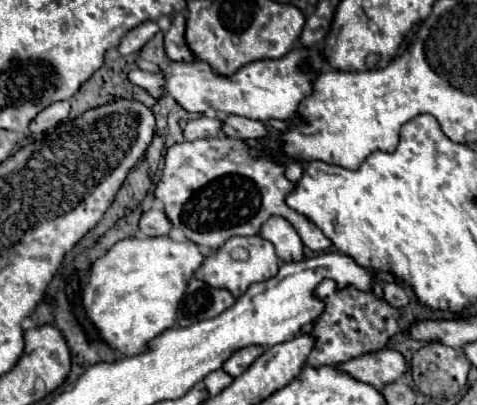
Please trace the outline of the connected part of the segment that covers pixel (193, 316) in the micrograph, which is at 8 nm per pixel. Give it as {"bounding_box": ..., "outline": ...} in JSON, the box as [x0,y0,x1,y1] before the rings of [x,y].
{"bounding_box":[177,279,235,327],"outline":[[[191,279],[185,297],[177,309],[177,327],[193,325],[203,319],[213,319],[235,303],[229,291],[213,289],[203,281]]]}

